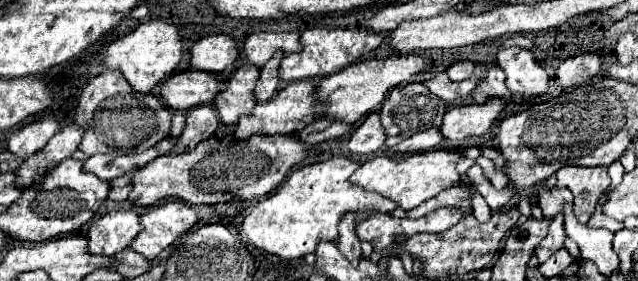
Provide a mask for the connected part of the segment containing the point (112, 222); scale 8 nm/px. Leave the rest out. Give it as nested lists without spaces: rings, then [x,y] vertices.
[[[115,211],[97,219],[89,229],[89,251],[95,255],[115,255],[129,249],[139,233],[135,211]]]

